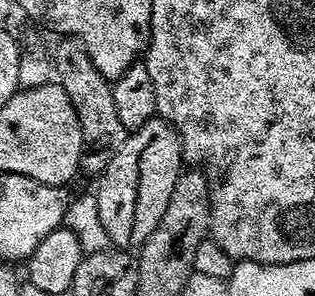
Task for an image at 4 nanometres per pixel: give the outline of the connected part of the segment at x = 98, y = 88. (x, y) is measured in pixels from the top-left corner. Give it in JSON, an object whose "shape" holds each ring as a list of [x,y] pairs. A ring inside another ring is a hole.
{"shape":[[[62,42],[52,52],[53,75],[56,83],[65,90],[78,114],[79,125],[82,126],[83,156],[80,169],[83,175],[99,175],[109,157],[126,142],[128,129],[119,121],[118,110],[115,109],[111,83],[105,79],[81,45],[74,42]]]}

